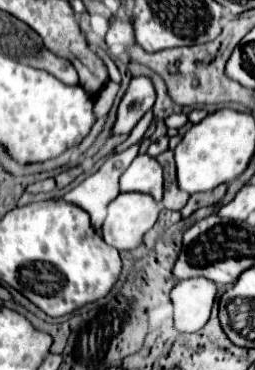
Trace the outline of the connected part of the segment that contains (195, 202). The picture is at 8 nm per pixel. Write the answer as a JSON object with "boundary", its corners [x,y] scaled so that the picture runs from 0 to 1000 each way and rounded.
{"boundary":[[[859,500],[859,505],[835,511],[835,516],[804,516],[804,522],[765,522],[765,527],[749,527],[741,549],[710,565],[710,581],[718,581],[718,586],[741,586],[741,581],[749,581],[757,570],[773,570],[780,559],[827,559],[827,554],[859,549],[859,543],[875,538],[875,527],[882,527],[882,511],[890,511],[890,500]]]}

